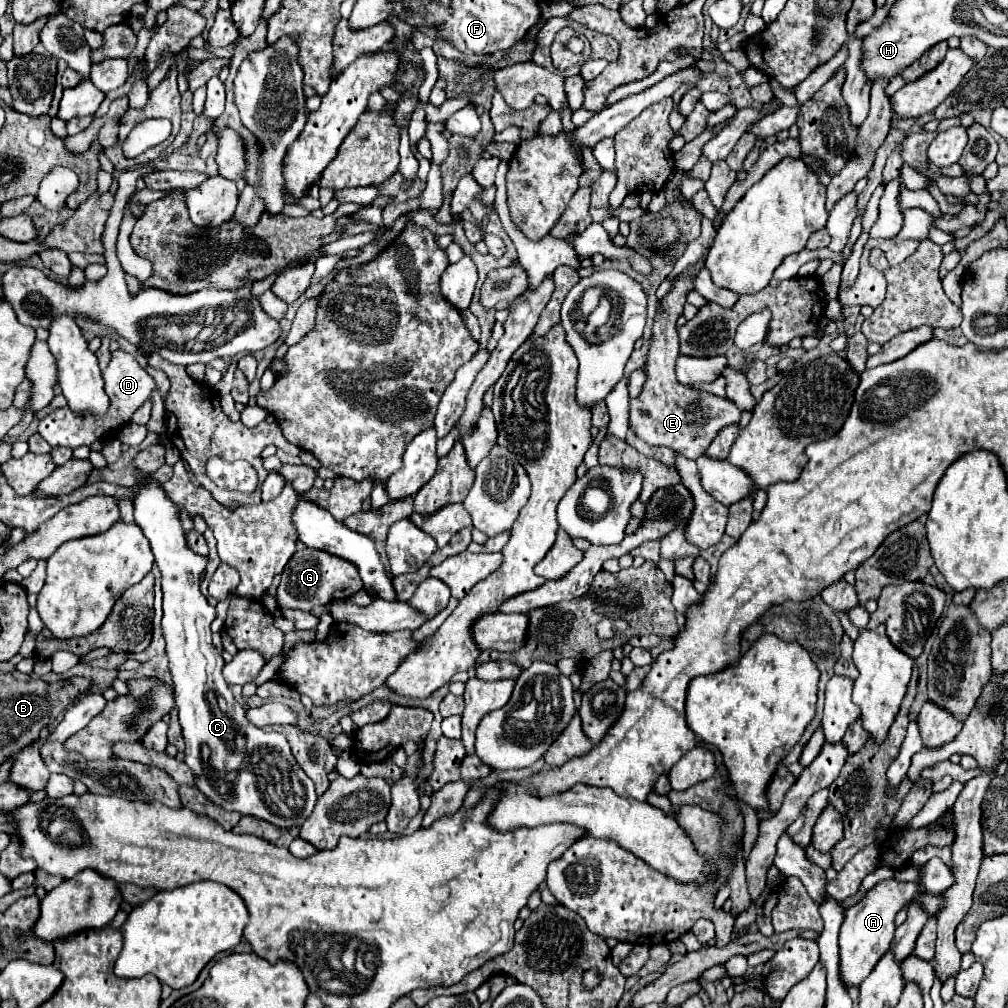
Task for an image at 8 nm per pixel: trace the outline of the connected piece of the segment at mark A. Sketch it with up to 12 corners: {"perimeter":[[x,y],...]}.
{"perimeter":[[886,880],[844,912],[840,980],[862,984],[890,950],[894,916],[920,890]]}

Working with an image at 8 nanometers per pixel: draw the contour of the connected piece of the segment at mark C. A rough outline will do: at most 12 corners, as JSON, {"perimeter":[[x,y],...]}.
{"perimeter":[[138,478],[134,518],[162,572],[162,632],[196,788],[280,830],[314,782],[250,724],[212,644],[206,560]]}

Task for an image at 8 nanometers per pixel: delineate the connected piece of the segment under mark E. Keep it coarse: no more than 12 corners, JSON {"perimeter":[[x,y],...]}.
{"perimeter":[[706,260],[658,302],[630,428],[688,460],[740,422],[728,398],[676,384],[676,320]]}

